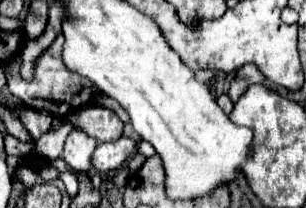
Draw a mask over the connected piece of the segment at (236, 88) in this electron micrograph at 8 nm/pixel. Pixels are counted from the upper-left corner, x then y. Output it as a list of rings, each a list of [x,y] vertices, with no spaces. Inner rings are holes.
[[[240,67],[236,71],[236,77],[234,81],[230,83],[230,91],[228,91],[228,97],[232,101],[238,101],[238,97],[248,89],[248,85],[252,83],[262,83],[262,85],[268,85],[268,87],[274,87],[262,73],[258,67]]]

